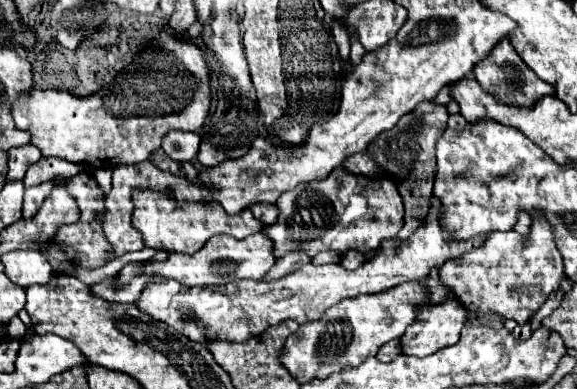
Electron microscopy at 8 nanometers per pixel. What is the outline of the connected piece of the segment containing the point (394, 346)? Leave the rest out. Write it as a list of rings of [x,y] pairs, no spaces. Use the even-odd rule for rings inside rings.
[[[394,340],[394,342],[388,342],[386,346],[382,346],[382,350],[380,350],[376,356],[380,356],[384,362],[390,362],[390,360],[394,360],[400,352],[402,352],[400,340]]]

